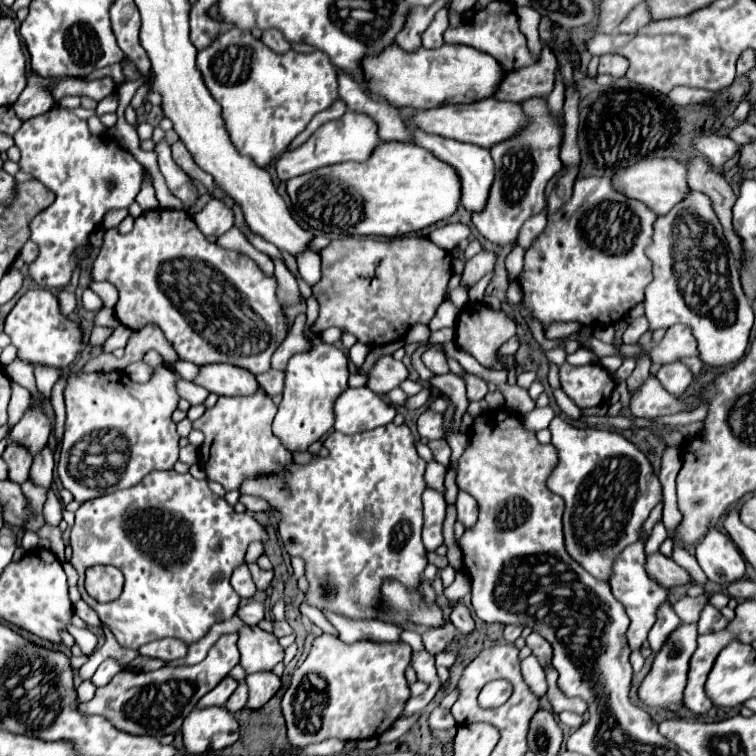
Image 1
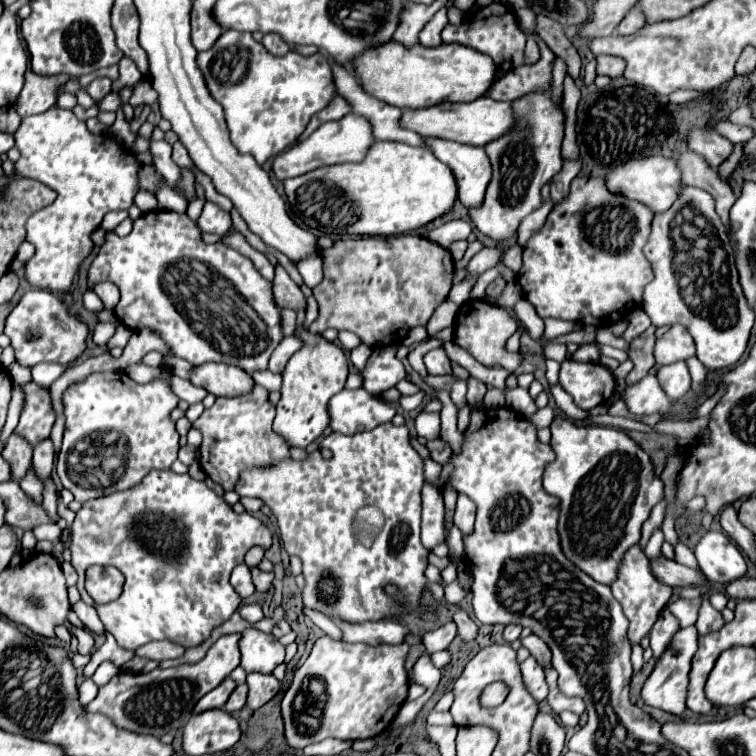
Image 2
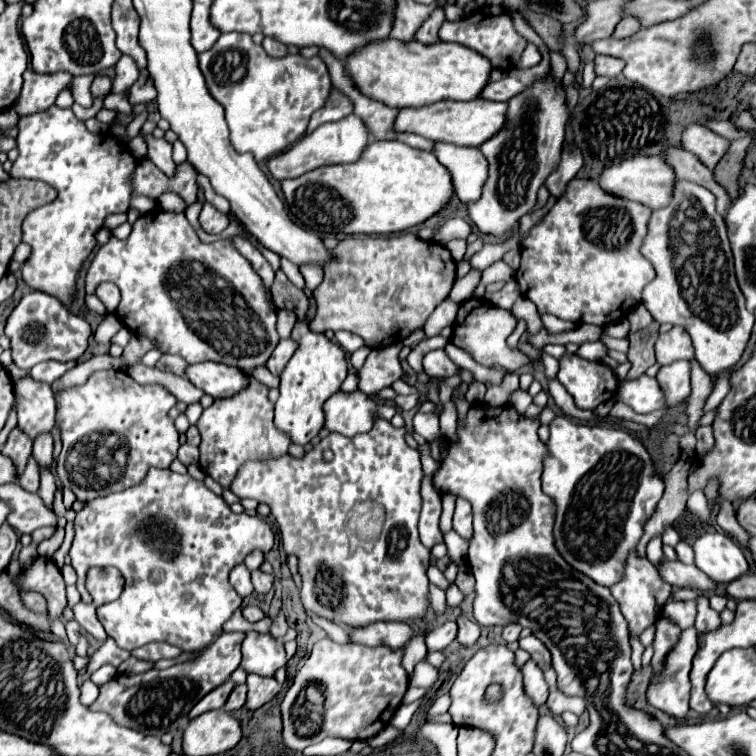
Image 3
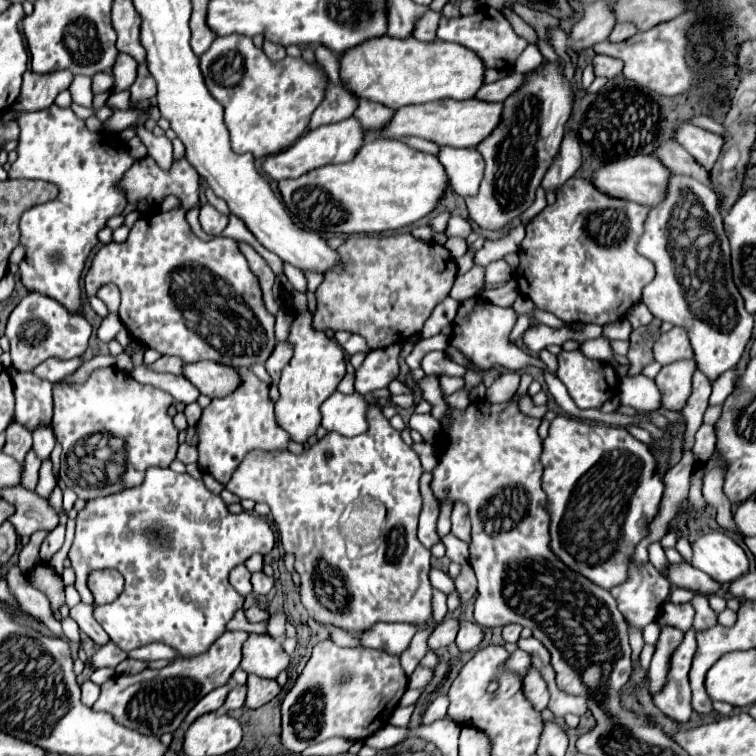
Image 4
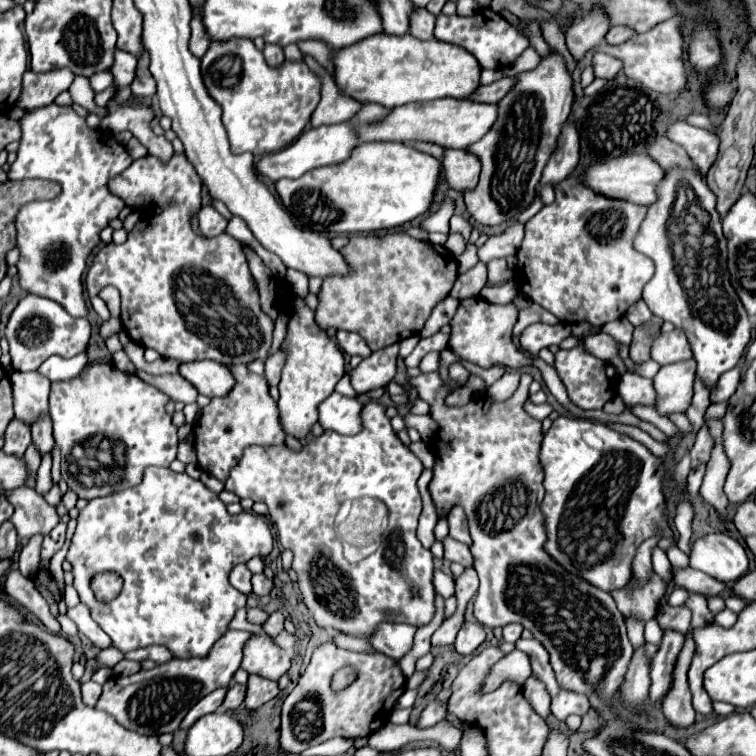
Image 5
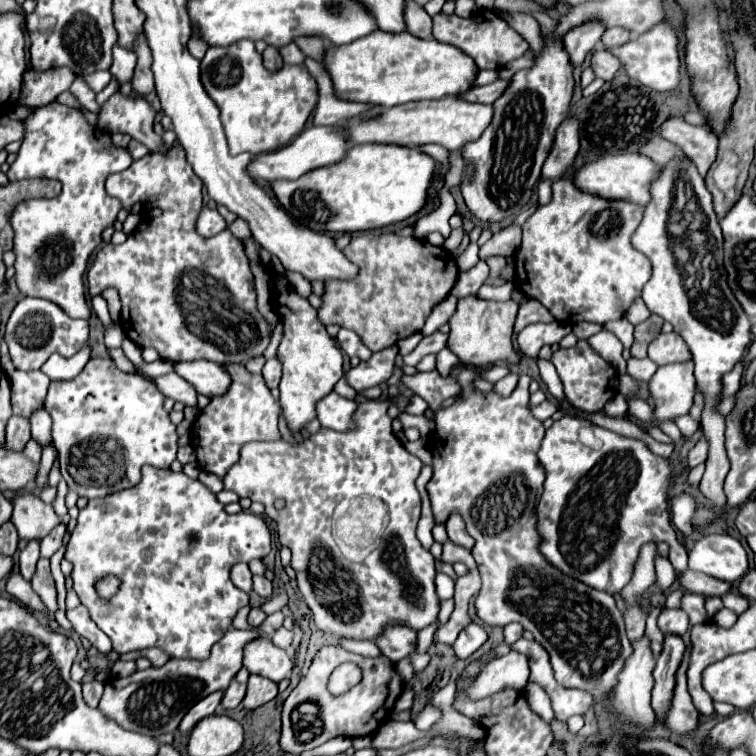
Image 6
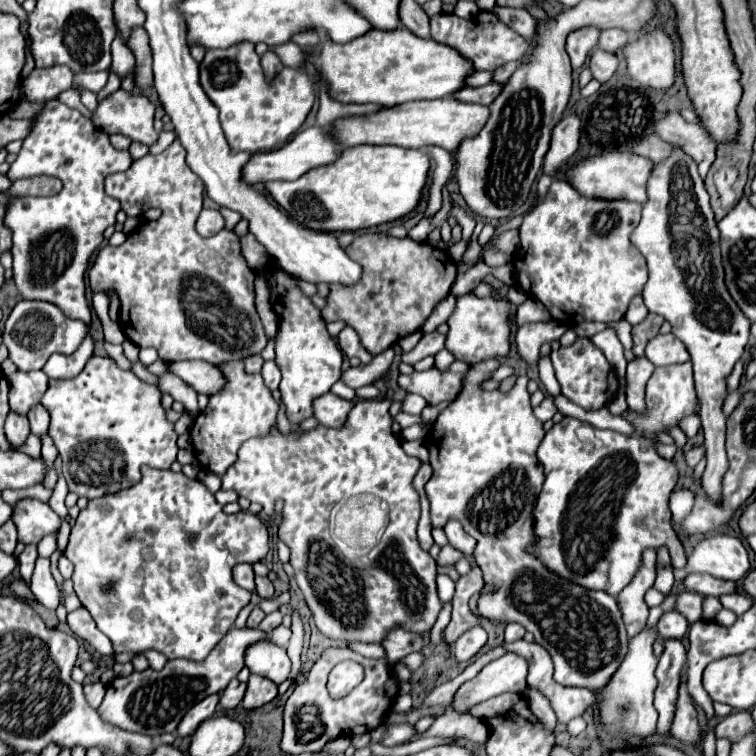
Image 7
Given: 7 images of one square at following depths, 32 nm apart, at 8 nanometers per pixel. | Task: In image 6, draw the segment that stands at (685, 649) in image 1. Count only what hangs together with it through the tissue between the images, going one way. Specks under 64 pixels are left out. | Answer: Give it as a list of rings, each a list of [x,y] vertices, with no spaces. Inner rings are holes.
[[[690,648],[686,650],[686,656],[684,656],[682,666],[680,666],[680,670],[678,670],[678,676],[676,676],[678,684],[676,684],[672,708],[670,708],[670,714],[668,714],[668,728],[670,728],[674,734],[680,734],[680,736],[688,736],[688,734],[694,732],[696,726],[698,726],[698,710],[694,708],[692,698],[690,698],[688,688],[686,688],[688,654],[690,654]]]

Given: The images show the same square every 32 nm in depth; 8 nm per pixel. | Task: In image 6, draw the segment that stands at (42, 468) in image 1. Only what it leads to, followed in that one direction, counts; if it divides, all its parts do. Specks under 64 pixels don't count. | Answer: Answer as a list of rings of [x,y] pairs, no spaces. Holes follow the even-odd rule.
[[[40,408],[38,412],[34,412],[30,416],[30,424],[32,424],[32,438],[36,438],[42,446],[46,446],[52,438],[50,438],[50,416],[44,408]]]

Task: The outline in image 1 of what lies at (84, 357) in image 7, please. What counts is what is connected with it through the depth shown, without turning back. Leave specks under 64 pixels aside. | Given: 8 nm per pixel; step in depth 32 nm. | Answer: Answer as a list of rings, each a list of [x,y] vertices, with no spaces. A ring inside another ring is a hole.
[[[38,364],[34,366],[34,378],[36,378],[36,386],[44,396],[50,396],[52,386],[56,384],[56,380],[60,378],[62,368],[54,368],[54,366],[46,366],[46,364]]]

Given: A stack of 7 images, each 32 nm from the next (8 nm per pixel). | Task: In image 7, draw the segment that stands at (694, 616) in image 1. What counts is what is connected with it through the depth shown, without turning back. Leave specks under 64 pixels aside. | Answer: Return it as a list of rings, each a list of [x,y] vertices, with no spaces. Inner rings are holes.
[[[670,610],[658,620],[658,632],[660,632],[662,640],[668,640],[668,638],[678,638],[680,640],[688,632],[688,622],[682,614]]]

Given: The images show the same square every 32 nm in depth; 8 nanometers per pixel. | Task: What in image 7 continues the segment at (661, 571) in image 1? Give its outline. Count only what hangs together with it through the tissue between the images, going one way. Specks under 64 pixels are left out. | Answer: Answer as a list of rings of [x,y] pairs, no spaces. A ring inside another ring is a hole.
[[[688,574],[684,578],[684,584],[688,590],[698,592],[702,596],[722,596],[722,594],[736,594],[738,586],[736,582],[728,582],[728,580],[718,580],[712,578],[708,574]]]

